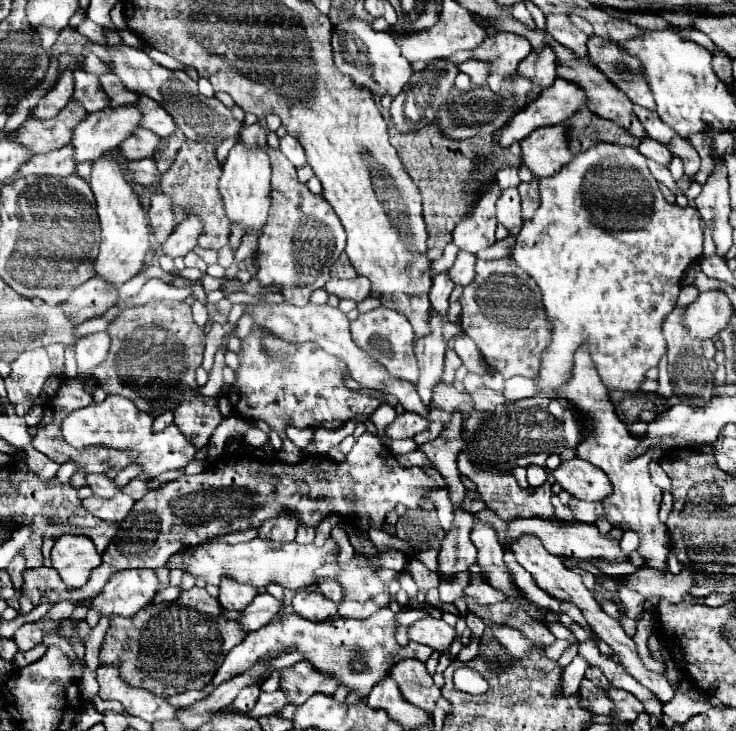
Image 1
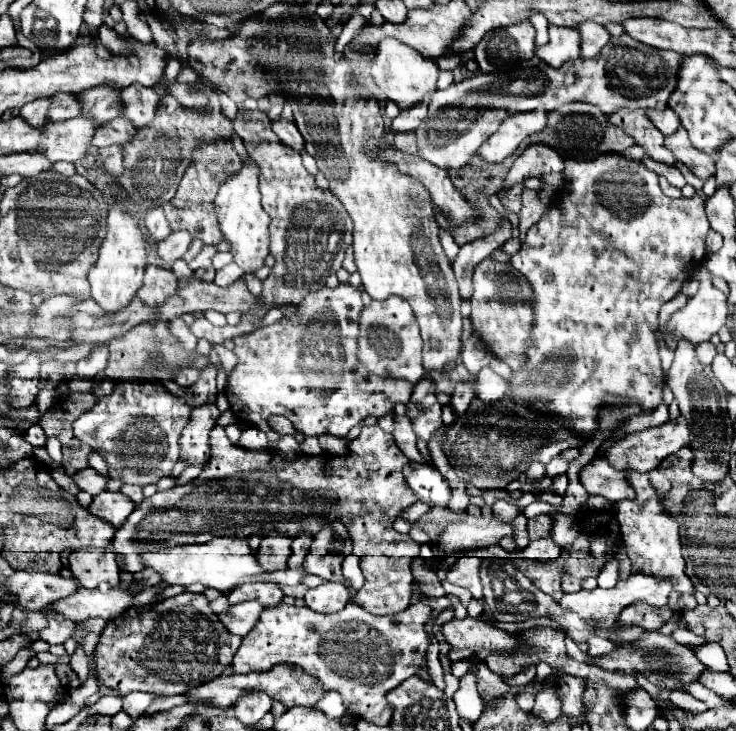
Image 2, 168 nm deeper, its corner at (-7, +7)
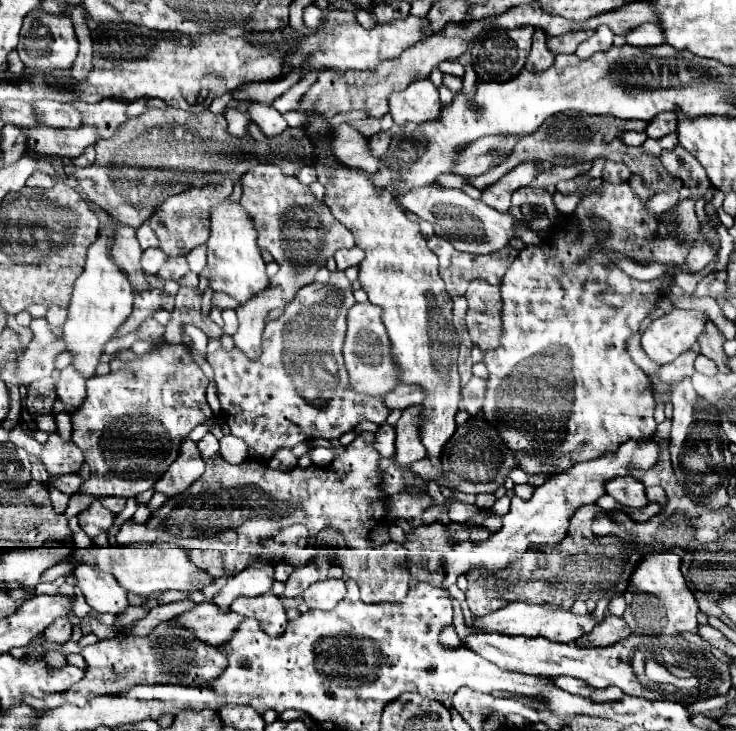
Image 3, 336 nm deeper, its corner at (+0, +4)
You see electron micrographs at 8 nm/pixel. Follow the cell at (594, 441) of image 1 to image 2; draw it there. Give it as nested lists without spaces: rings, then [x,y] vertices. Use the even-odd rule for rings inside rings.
[[[629,473],[629,481],[633,489],[637,489],[635,499],[625,499],[615,503],[615,513],[621,525],[621,537],[625,543],[625,553],[631,559],[631,573],[645,573],[657,579],[669,579],[673,583],[675,593],[693,593],[693,583],[685,575],[685,559],[681,555],[679,527],[675,517],[667,515],[661,509],[659,493],[651,487],[649,477],[641,473]]]

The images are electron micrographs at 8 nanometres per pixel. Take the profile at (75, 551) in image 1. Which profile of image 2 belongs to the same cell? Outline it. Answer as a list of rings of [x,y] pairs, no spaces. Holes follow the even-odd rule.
[[[73,551],[69,565],[79,585],[87,589],[95,589],[99,583],[109,583],[111,587],[119,585],[119,565],[115,561],[115,553],[111,551]]]

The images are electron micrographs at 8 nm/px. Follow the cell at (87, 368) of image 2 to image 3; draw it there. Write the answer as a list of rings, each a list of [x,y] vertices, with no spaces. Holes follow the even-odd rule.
[[[74,366],[64,368],[56,384],[56,394],[66,404],[66,412],[74,412],[86,398],[86,378]]]

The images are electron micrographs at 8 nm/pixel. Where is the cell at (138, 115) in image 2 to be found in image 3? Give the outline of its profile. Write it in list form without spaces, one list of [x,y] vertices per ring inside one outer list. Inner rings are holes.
[[[104,98],[96,104],[74,104],[82,112],[84,124],[92,124],[98,128],[100,138],[112,138],[116,130],[128,120],[126,108],[128,100],[124,98]]]

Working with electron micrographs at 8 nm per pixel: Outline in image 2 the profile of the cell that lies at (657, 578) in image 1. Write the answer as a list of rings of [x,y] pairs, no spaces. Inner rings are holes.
[[[635,573],[635,575],[629,575],[629,579],[619,579],[617,587],[613,589],[595,589],[591,593],[587,591],[579,591],[579,593],[573,593],[573,595],[563,595],[559,605],[563,609],[571,609],[575,611],[587,625],[587,629],[595,629],[595,627],[613,627],[613,621],[617,621],[619,613],[623,607],[627,605],[633,605],[637,601],[643,601],[651,607],[665,607],[667,605],[667,599],[669,599],[669,593],[671,593],[671,585],[669,581],[653,581],[653,577],[641,577],[641,573]]]

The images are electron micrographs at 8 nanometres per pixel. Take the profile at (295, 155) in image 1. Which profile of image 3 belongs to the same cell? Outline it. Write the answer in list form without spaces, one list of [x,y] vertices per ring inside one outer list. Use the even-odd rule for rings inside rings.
[[[252,102],[248,106],[248,112],[250,112],[250,120],[254,124],[258,124],[258,128],[268,136],[268,138],[276,138],[280,136],[288,124],[286,120],[282,118],[280,112],[276,112],[272,106],[264,106],[264,104],[258,104],[258,102]]]

